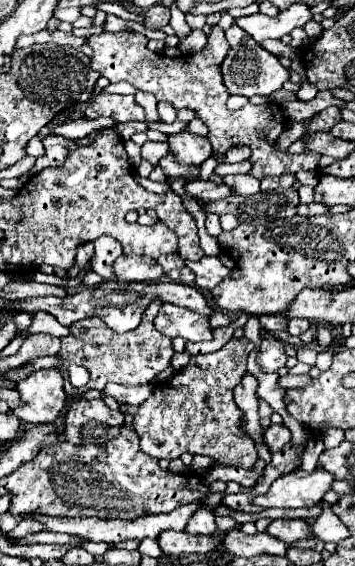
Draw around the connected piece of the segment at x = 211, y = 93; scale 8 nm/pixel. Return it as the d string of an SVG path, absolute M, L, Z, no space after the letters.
M215 25L207 37L207 45L199 53L187 53L179 57L167 57L163 53L155 53L147 49L147 37L141 33L101 33L87 39L87 45L93 49L91 67L107 77L111 83L127 81L133 87L153 93L157 101L171 101L175 109L193 109L197 117L209 127L207 139L213 145L213 151L225 153L233 145L249 145L253 149L251 155L251 175L261 179L267 175L283 175L297 173L301 169L315 171L319 167L319 153L303 151L301 155L289 155L277 149L277 137L285 127L285 115L279 105L255 105L247 103L238 110L227 109L227 87L221 77L221 63L227 57L229 43L223 35L223 29Z

